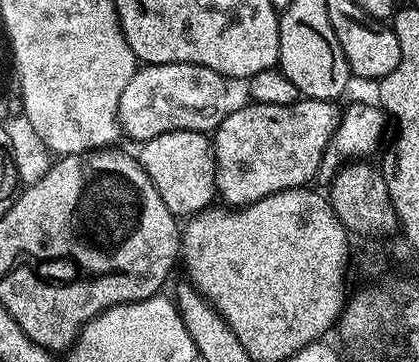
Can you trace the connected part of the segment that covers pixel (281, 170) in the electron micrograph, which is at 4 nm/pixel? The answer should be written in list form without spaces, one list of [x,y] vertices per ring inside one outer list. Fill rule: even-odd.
[[[300,97],[292,105],[264,105],[250,101],[246,106],[236,109],[236,113],[224,117],[224,121],[220,121],[220,125],[212,133],[217,198],[223,199],[227,208],[241,209],[272,193],[307,186],[318,174],[324,149],[332,139],[339,114],[337,102]]]

